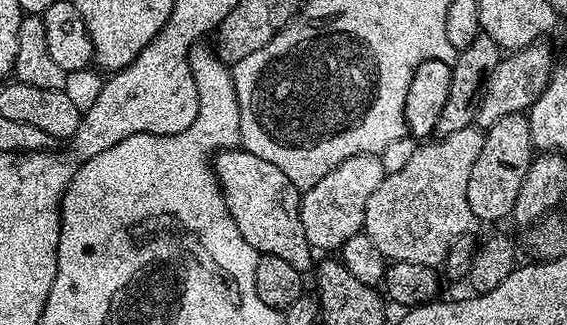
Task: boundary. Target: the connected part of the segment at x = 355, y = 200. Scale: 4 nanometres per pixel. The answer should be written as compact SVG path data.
M355 155L342 165L330 169L318 185L303 192L300 197L300 216L302 217L302 233L306 233L306 241L317 252L339 252L340 246L350 237L361 234L366 217L366 201L370 201L370 193L382 185L386 174L383 158L380 155Z

